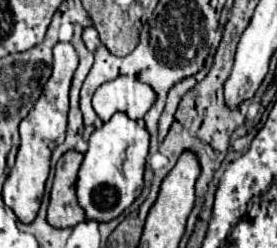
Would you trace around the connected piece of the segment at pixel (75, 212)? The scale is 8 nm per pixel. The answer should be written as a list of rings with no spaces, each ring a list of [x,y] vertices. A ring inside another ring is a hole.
[[[68,151],[56,165],[54,185],[48,205],[48,223],[58,229],[74,227],[84,221],[84,211],[76,201],[76,175],[82,163],[82,153]]]

